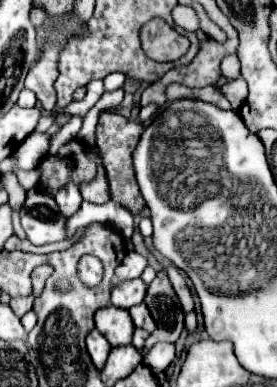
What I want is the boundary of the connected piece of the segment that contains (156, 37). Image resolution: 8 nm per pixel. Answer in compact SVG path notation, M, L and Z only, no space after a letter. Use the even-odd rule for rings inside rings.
M156 18L142 28L142 48L158 62L174 62L188 52L188 38L180 36L164 20Z

